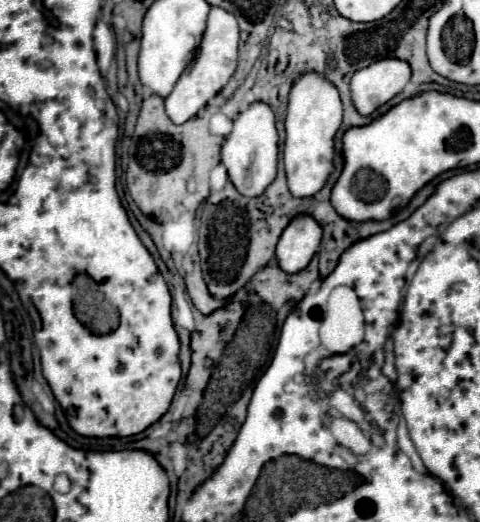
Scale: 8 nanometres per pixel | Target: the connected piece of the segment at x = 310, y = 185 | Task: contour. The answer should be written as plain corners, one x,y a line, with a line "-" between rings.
303,74
299,82
291,88
287,118
285,118
285,152
283,164
287,172
289,192
295,198
309,198
315,196
335,170
335,134
341,128
341,98
335,86
319,74

